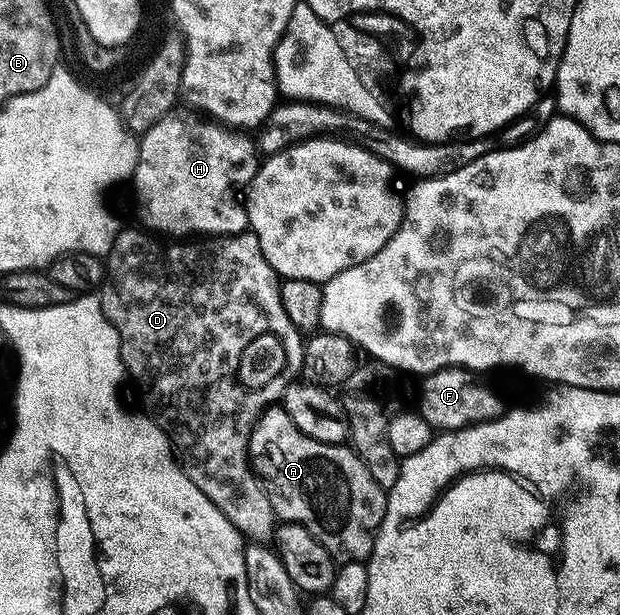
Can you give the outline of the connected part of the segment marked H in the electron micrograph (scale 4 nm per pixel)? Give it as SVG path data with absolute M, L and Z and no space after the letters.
M177 112L170 113L168 116L160 118L150 130L146 130L140 135L137 147L137 167L131 175L133 182L133 194L137 197L137 210L141 213L141 218L148 226L150 231L158 235L173 234L169 236L220 236L223 234L244 234L249 230L249 217L245 211L243 195L249 189L251 180L257 175L259 165L259 146L256 141L248 138L248 133L242 132L237 128L230 128L217 120L206 120L201 118L180 118Z

